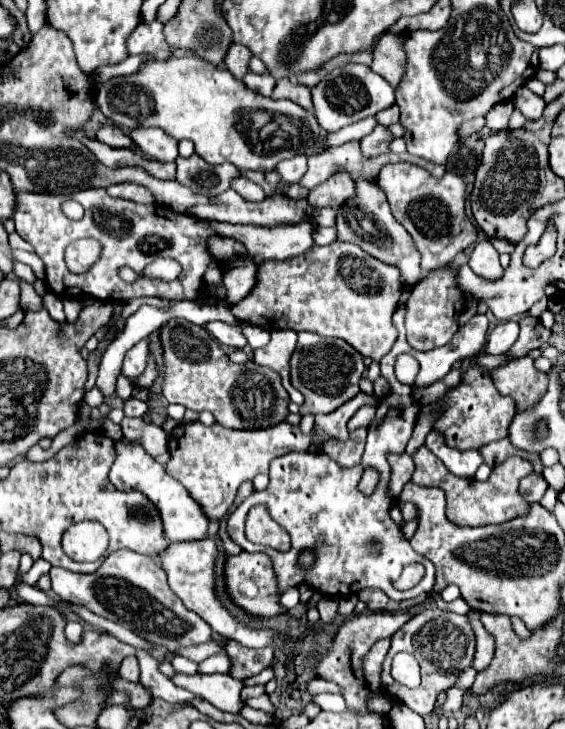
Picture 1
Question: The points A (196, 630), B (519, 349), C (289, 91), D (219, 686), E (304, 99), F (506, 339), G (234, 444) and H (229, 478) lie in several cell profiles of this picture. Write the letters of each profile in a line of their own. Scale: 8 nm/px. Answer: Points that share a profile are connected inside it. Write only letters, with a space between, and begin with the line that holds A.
A
B
C E
D
F
G H

